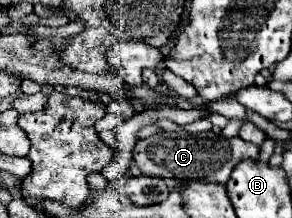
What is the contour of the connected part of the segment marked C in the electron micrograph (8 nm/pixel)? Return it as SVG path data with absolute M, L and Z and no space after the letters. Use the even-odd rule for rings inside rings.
M180 131L176 135L152 135L142 139L134 147L134 163L144 175L160 177L160 179L176 179L176 181L210 181L224 185L232 173L232 169L246 157L258 159L260 149L252 143L242 141L240 137L222 137L214 131L208 133L186 133Z

